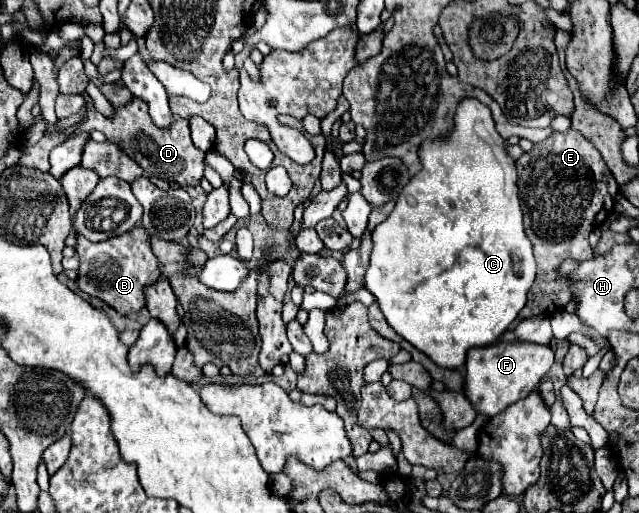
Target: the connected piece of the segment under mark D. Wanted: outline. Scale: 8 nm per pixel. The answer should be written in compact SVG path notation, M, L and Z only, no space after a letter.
M135 95L123 107L115 107L115 113L111 117L103 117L103 113L95 109L93 101L87 101L83 119L77 123L77 129L65 137L65 141L77 137L79 133L89 133L93 129L101 131L113 143L123 143L125 153L135 159L147 175L155 175L165 181L175 181L181 187L195 187L203 179L205 153L191 143L189 121L177 119L167 129L157 129L157 125L151 121L151 115L147 113L147 103L139 101L139 97Z

